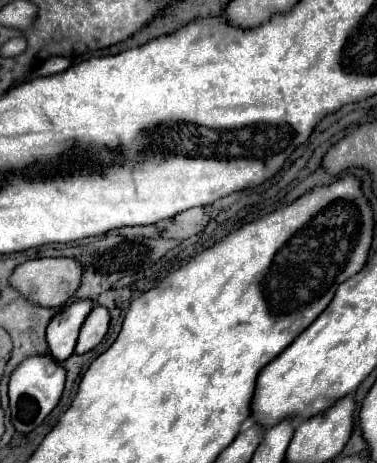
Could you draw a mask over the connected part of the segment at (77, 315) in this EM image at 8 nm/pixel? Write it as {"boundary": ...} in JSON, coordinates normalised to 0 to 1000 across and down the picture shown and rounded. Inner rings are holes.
{"boundary":[[[204,648],[141,683],[141,691],[125,704],[125,743],[130,765],[146,782],[167,782],[194,765],[210,708],[225,695],[241,665],[241,648]]]}

